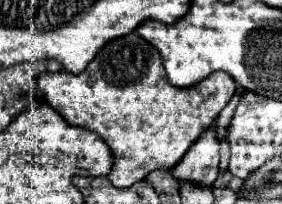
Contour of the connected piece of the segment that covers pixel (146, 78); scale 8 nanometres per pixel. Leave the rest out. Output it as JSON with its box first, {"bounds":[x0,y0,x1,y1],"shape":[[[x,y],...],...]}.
{"bounds":[38,32,236,188],"shape":[[[132,32],[102,46],[80,74],[66,70],[40,74],[38,88],[68,124],[92,130],[108,144],[114,156],[108,180],[116,188],[128,188],[156,168],[174,168],[190,144],[216,122],[220,110],[234,96],[236,82],[220,72],[204,78],[200,86],[176,90],[166,80],[158,50]]]}

